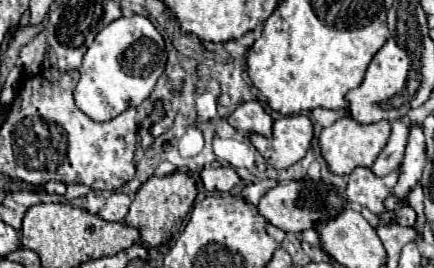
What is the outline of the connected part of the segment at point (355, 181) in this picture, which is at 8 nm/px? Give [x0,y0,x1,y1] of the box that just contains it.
[347,168,399,214]

